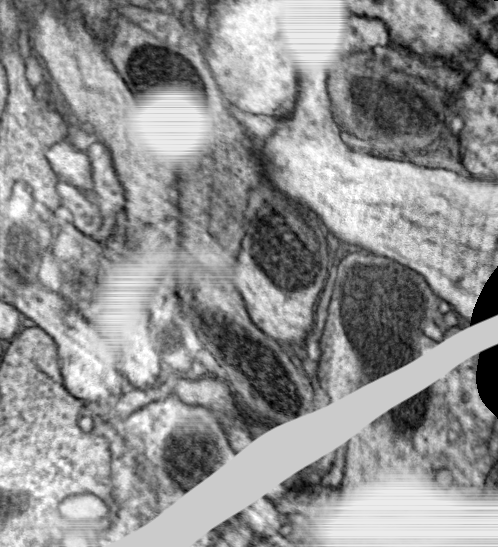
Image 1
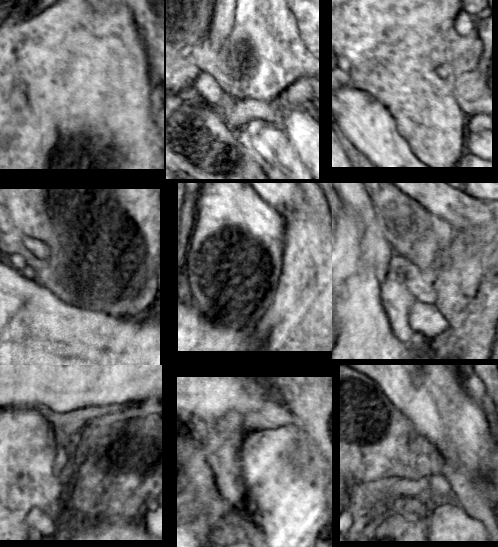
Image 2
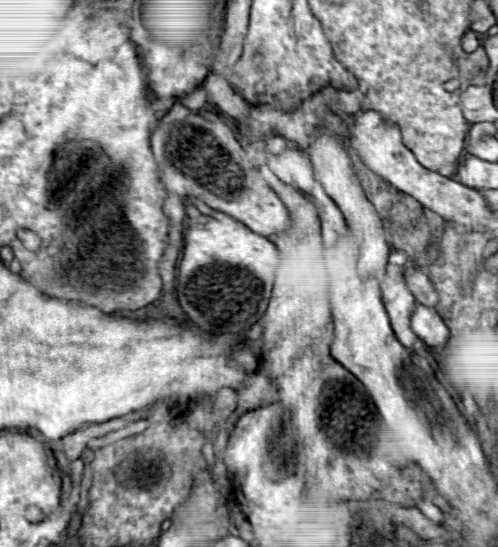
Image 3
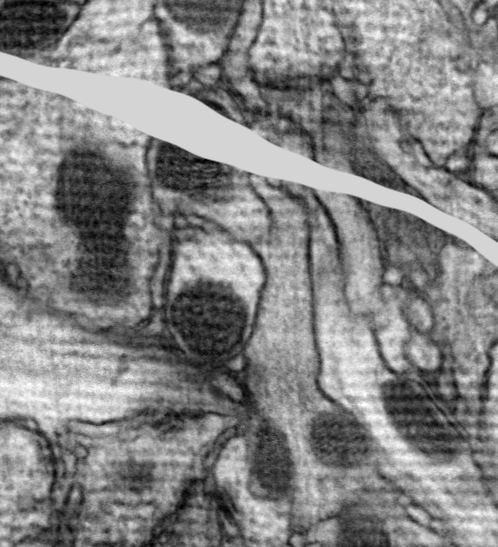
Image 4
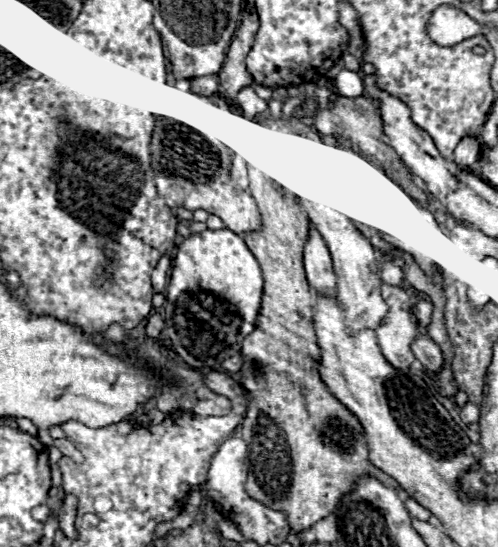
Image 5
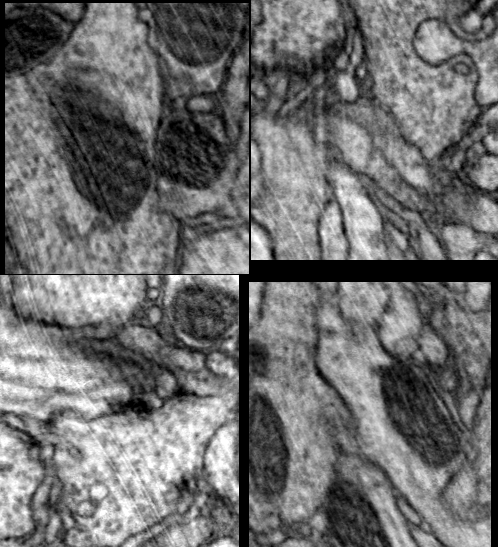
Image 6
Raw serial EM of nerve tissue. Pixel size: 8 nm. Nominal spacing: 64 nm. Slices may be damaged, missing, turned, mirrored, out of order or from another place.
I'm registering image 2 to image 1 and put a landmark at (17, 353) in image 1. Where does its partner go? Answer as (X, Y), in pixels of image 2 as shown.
(450, 141)

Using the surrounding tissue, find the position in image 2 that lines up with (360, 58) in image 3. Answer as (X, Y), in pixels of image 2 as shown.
(341, 36)

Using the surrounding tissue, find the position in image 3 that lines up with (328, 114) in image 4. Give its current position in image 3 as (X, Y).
(324, 128)

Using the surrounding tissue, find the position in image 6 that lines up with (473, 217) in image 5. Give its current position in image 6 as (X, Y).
(462, 216)

